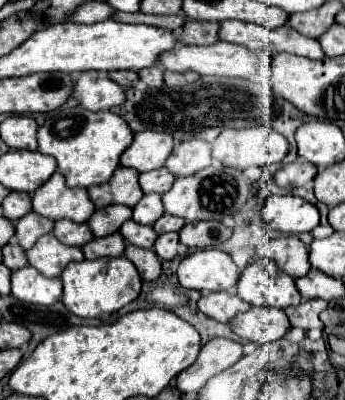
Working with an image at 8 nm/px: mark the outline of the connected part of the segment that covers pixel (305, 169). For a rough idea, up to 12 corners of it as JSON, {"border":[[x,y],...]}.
{"border":[[294,161],[276,173],[284,189],[304,187],[318,169],[308,161]]}

